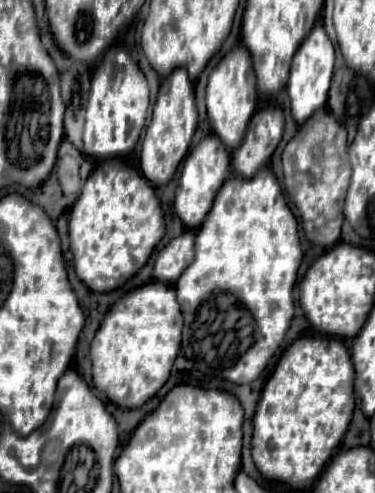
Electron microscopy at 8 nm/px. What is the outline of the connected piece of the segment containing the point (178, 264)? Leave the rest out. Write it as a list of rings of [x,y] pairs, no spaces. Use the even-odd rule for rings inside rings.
[[[185,229],[179,237],[171,239],[165,249],[157,255],[155,267],[153,267],[153,277],[161,283],[175,283],[183,269],[193,261],[195,253],[195,231]]]

